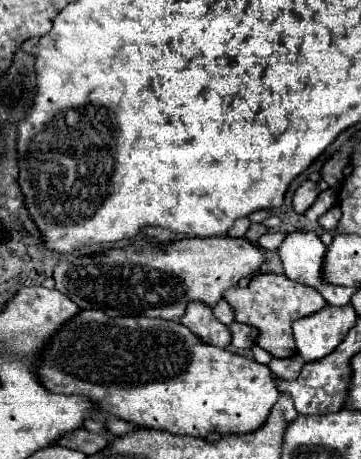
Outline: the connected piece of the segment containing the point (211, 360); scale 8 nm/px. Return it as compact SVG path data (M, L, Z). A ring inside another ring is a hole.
M82 310L78 316L74 316L66 326L60 328L60 332L56 334L56 338L50 342L50 346L42 352L42 362L40 362L40 380L42 384L50 390L50 392L58 392L58 394L82 394L88 396L90 400L94 400L96 404L100 404L108 414L124 418L140 428L156 428L156 430L168 430L174 434L188 434L188 436L196 436L196 438L206 438L212 432L218 432L222 436L228 434L248 434L254 432L258 426L264 424L264 420L268 418L272 406L276 404L280 392L274 380L274 374L268 366L258 364L254 358L244 358L240 354L234 354L226 348L216 348L210 344L204 344L194 332L190 332L188 328L184 328L184 324L180 322L168 322L168 320L158 320L158 318L144 318L144 316L118 316L112 318L112 326L110 326L110 316L106 316L100 310Z

